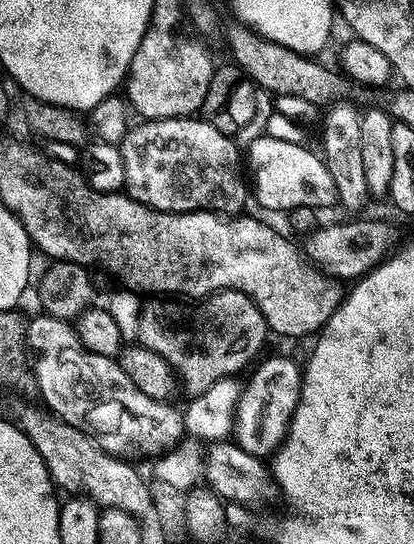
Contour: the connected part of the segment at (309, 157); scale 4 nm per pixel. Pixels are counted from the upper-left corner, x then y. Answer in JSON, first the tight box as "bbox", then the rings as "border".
{"bbox":[246,135,337,211],"border":[[[260,135],[260,138],[246,149],[246,165],[250,170],[250,189],[251,192],[252,189],[256,192],[256,201],[262,208],[284,211],[294,207],[310,207],[320,211],[323,210],[323,205],[337,204],[334,181],[327,171],[323,156],[319,152],[310,153],[302,146],[295,142]]]}

